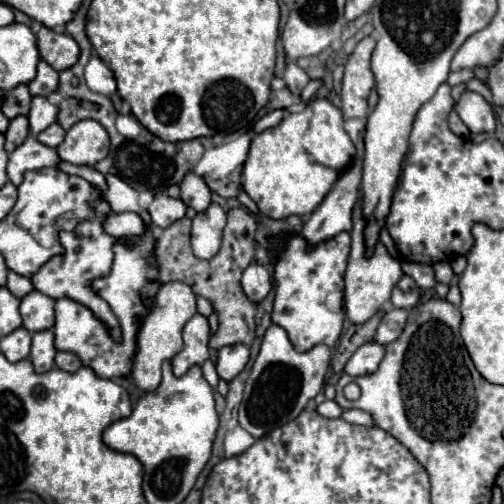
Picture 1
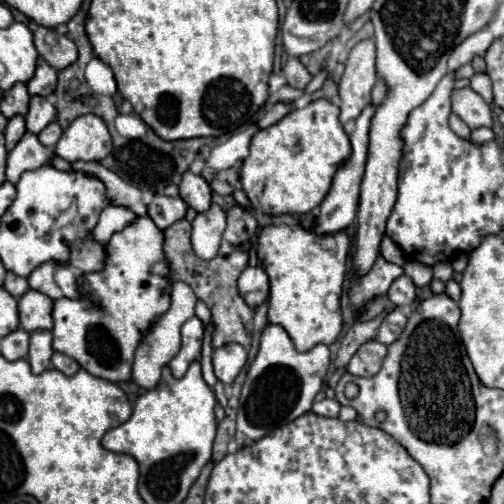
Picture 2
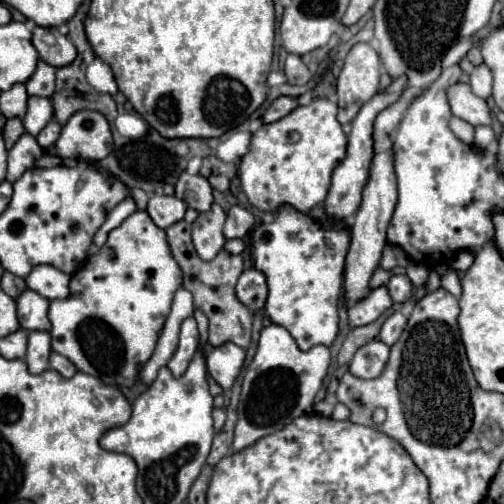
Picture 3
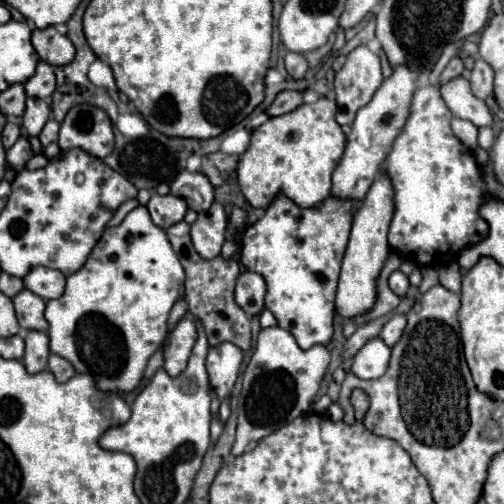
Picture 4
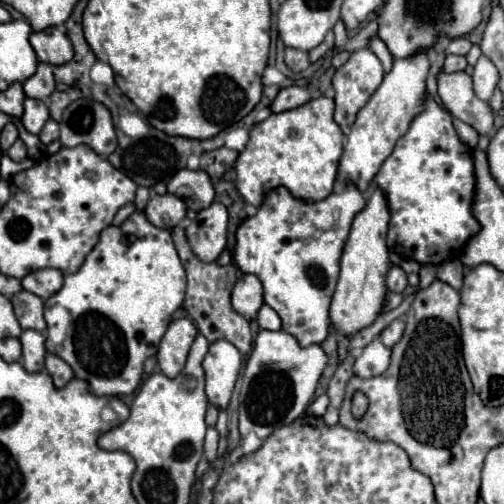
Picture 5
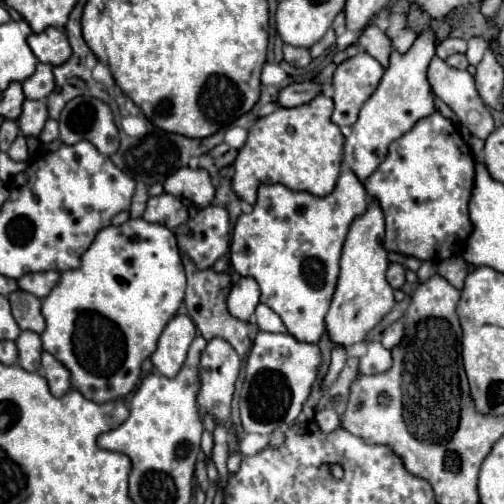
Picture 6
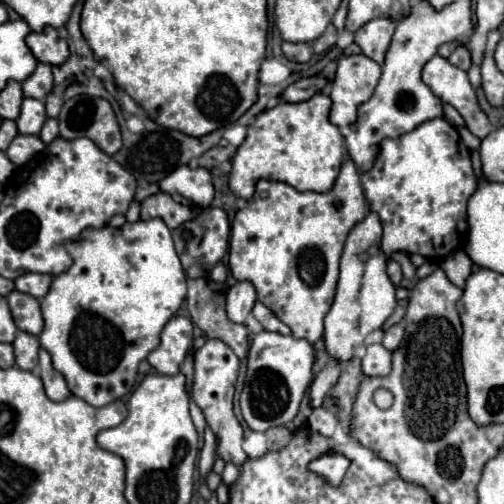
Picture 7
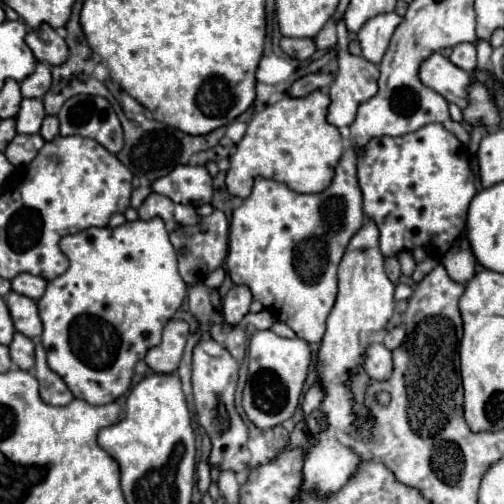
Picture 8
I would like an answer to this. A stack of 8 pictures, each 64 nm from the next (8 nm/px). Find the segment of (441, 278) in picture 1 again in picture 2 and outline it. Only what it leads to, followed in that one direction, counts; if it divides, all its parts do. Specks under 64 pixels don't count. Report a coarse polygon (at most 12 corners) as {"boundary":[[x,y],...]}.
{"boundary":[[448,262],[434,264],[434,278],[452,280],[452,266]]}

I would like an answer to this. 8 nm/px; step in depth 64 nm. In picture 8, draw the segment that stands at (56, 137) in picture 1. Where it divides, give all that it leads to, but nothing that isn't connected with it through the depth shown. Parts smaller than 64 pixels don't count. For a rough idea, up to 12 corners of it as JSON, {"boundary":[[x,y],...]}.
{"boundary":[[46,116],[40,136],[48,140],[60,132],[58,118]]}

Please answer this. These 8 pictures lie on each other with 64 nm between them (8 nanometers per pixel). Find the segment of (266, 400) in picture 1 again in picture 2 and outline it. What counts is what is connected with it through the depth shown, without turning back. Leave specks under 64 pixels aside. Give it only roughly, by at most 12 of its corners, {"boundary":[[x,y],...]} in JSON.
{"boundary":[[268,324],[238,408],[238,444],[312,408],[330,366]]}

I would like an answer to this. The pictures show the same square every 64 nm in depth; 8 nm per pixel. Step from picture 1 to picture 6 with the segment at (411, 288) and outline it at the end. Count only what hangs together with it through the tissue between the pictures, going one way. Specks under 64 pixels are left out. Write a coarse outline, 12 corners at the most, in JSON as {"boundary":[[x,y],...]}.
{"boundary":[[390,264],[386,280],[394,290],[406,282],[404,266]]}

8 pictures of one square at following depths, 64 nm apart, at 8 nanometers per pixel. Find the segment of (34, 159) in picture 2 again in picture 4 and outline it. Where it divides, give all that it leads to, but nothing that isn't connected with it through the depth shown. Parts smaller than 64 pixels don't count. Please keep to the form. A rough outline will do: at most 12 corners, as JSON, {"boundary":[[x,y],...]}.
{"boundary":[[24,134],[8,150],[8,164],[20,172],[32,156],[30,138]]}

